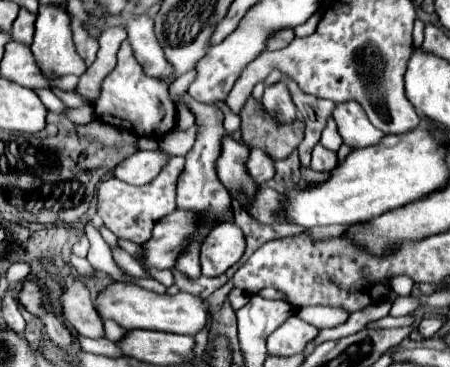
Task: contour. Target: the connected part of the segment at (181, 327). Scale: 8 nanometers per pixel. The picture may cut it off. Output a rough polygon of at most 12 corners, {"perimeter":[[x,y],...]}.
{"perimeter":[[112,282],[94,306],[124,330],[194,336],[208,306],[200,296],[160,296]]}

